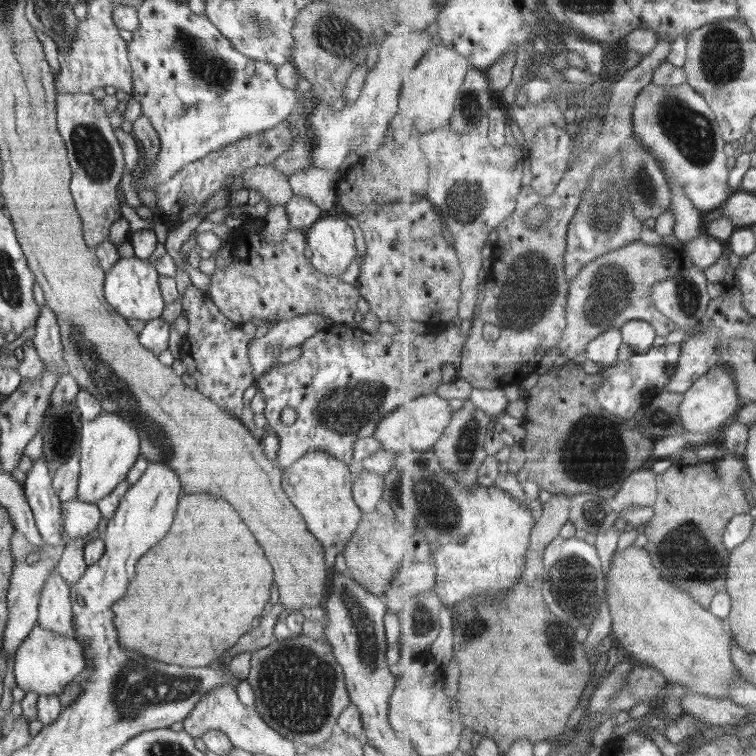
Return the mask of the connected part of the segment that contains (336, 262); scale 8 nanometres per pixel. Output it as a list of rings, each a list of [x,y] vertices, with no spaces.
[[[325,213],[316,223],[306,231],[307,246],[312,251],[310,262],[320,273],[332,276],[341,276],[350,266],[357,255],[354,231],[350,224],[335,214]]]

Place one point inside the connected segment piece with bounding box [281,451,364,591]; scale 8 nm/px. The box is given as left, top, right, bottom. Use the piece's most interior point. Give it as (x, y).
(319, 486)

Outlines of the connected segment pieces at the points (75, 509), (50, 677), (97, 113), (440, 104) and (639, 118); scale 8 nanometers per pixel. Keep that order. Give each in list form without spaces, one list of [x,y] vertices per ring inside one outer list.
[[[72,500],[62,502],[62,529],[64,532],[60,534],[63,544],[70,543],[72,539],[78,537],[86,537],[90,532],[94,532],[98,528],[102,515],[97,504],[89,504]]]
[[[36,624],[28,637],[18,647],[14,657],[14,674],[17,686],[25,692],[36,691],[39,695],[56,694],[60,696],[66,685],[80,680],[85,671],[83,648],[76,638],[54,633]]]
[[[92,93],[57,94],[57,127],[66,145],[71,168],[70,190],[82,221],[83,238],[96,250],[100,242],[108,240],[110,227],[122,217],[116,190],[125,168],[123,148],[100,100]]]
[[[446,44],[437,45],[428,52],[419,64],[415,73],[406,71],[406,88],[401,86],[398,100],[398,121],[412,122],[416,118],[419,130],[429,133],[444,127],[449,127],[454,114],[456,102],[463,97],[463,86],[466,84],[471,70],[475,64],[465,54]]]
[[[654,82],[647,86],[637,103],[634,125],[635,136],[638,136],[647,148],[659,154],[665,169],[686,187],[688,195],[702,210],[718,210],[737,193],[731,182],[733,170],[730,170],[730,165],[735,158],[730,149],[730,142],[724,136],[717,112],[689,82],[680,86],[662,86]]]

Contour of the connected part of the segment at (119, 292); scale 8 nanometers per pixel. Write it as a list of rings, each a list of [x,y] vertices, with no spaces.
[[[138,257],[118,259],[105,273],[103,291],[108,304],[125,319],[149,321],[160,317],[165,308],[164,297],[159,287],[159,274],[148,259]]]

